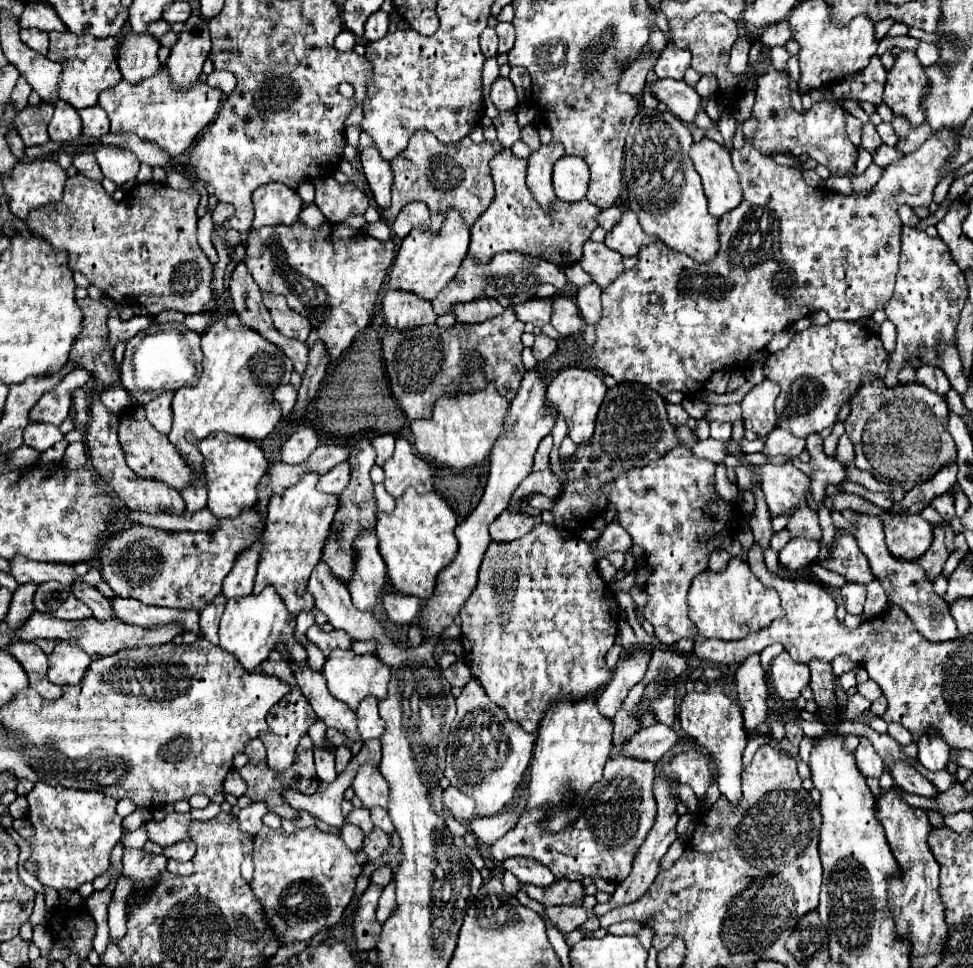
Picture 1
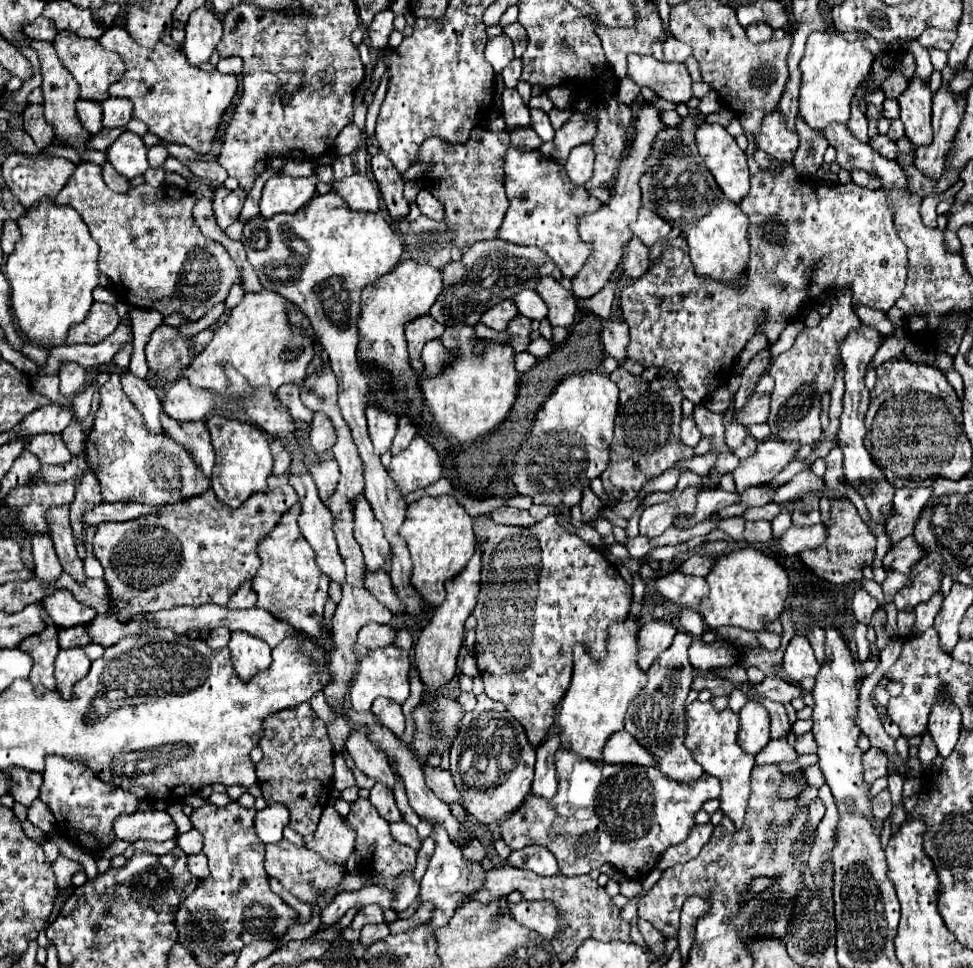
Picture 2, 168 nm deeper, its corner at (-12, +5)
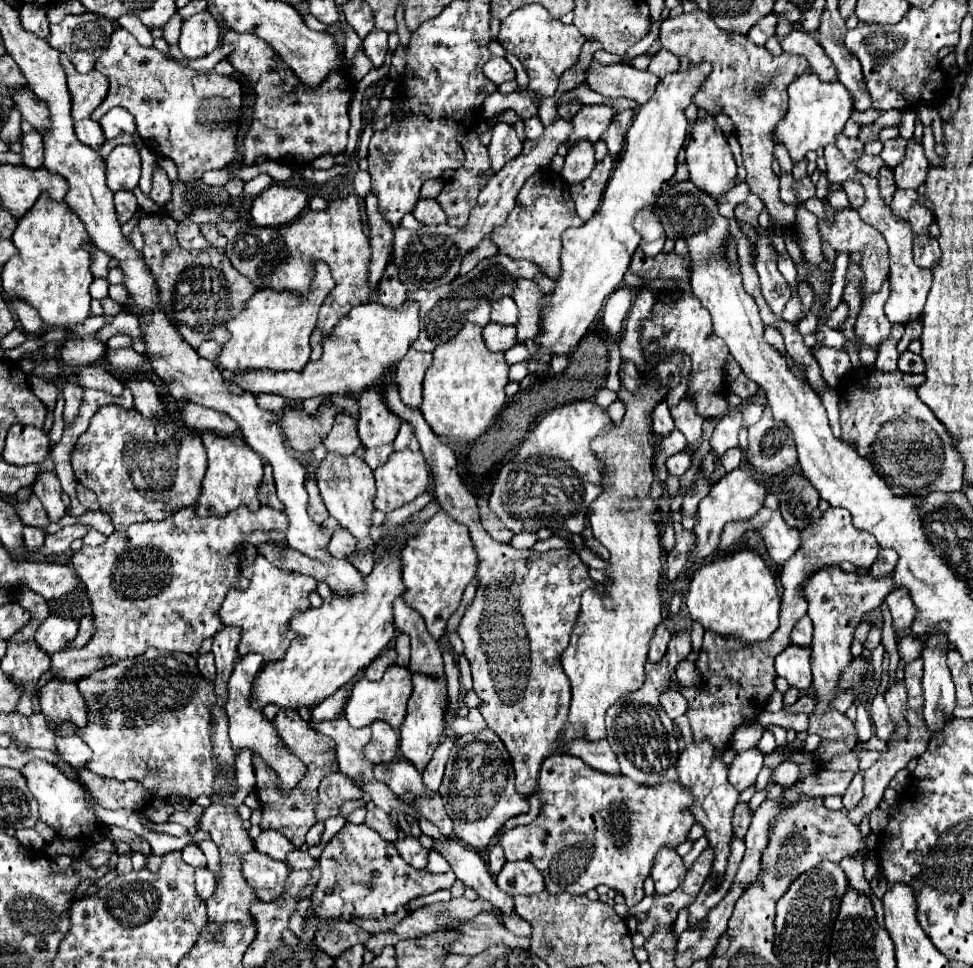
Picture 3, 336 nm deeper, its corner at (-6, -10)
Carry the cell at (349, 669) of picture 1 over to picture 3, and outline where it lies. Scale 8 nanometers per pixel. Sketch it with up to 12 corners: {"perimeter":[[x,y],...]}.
{"perimeter":[[389,667],[379,681],[359,679],[345,719],[381,719],[399,729],[411,695],[411,671]]}

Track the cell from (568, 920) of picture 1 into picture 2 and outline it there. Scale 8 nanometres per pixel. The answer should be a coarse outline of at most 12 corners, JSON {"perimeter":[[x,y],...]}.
{"perimeter":[[551,902],[509,904],[517,924],[551,940],[559,930]]}

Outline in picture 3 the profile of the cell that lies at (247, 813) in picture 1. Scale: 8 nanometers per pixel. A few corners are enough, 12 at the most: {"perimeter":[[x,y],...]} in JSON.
{"perimeter":[[265,829],[255,849],[285,861],[295,847],[281,831]]}

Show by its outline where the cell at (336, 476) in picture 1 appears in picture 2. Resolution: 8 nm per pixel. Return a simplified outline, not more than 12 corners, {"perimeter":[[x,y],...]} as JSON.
{"perimeter":[[337,460],[311,464],[309,472],[321,500],[335,492],[339,482]]}

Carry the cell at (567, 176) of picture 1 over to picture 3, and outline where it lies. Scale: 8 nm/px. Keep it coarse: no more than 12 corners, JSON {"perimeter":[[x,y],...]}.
{"perimeter":[[593,145],[569,147],[561,175],[577,185],[595,165]]}

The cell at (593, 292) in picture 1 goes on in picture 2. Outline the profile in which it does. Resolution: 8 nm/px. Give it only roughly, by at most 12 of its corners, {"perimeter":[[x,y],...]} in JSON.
{"perimeter":[[625,320],[605,322],[605,352],[619,362],[627,360],[629,328]]}

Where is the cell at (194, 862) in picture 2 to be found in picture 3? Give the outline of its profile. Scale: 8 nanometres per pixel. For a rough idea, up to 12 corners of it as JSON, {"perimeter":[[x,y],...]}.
{"perimeter":[[209,869],[195,871],[195,889],[207,899],[215,891],[215,877]]}

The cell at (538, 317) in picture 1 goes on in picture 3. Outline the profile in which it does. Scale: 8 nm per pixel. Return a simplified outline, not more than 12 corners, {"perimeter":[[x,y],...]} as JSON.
{"perimeter":[[511,297],[493,303],[491,321],[517,323],[517,305]]}

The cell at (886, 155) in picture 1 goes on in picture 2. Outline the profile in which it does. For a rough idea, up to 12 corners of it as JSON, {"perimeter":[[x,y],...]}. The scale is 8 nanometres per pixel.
{"perimeter":[[875,136],[869,146],[883,158],[895,158],[897,146],[887,136]]}

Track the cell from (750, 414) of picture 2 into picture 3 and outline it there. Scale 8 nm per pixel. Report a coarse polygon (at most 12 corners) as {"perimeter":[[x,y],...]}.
{"perimeter":[[737,409],[719,419],[711,447],[721,457],[739,445],[743,415]]}

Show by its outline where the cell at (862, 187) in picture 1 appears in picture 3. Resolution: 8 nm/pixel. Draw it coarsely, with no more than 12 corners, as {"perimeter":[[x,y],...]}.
{"perimeter":[[845,181],[843,189],[853,209],[865,203],[861,183]]}

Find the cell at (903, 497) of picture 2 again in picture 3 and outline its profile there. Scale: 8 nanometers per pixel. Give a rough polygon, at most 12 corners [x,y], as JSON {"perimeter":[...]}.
{"perimeter":[[881,549],[871,573],[889,575],[895,569],[897,553]]}

